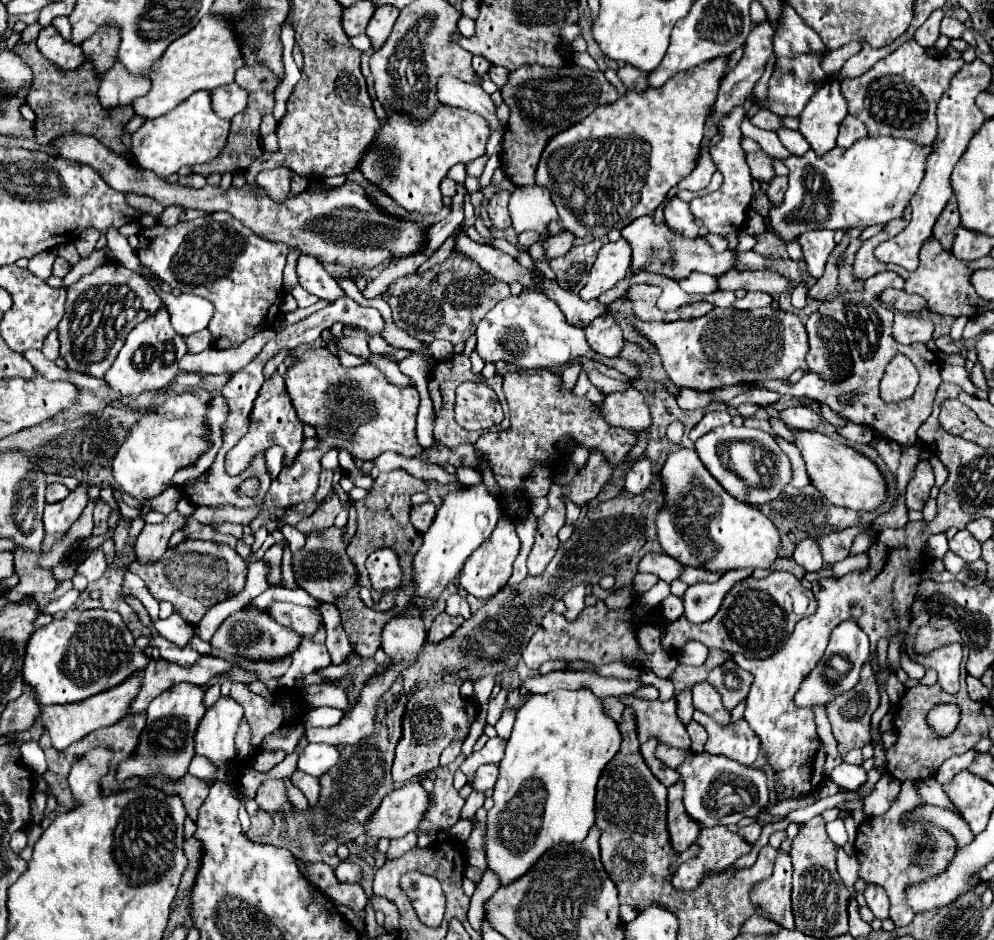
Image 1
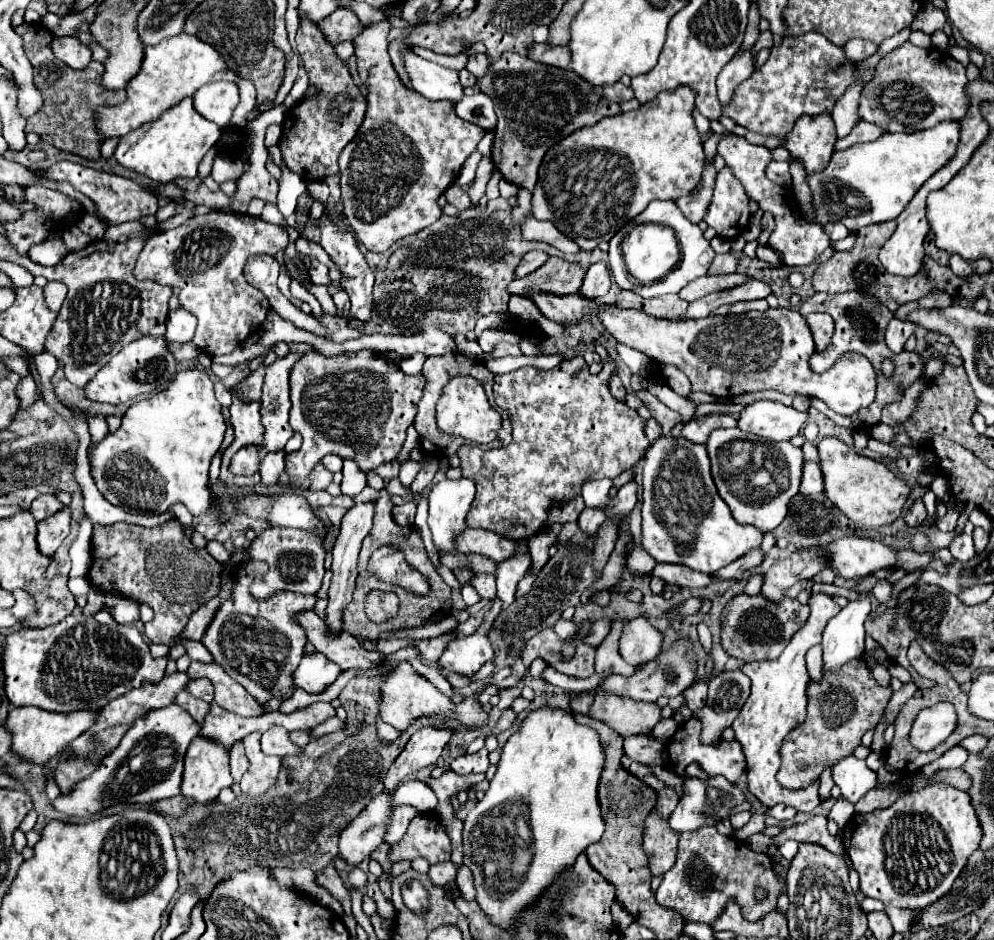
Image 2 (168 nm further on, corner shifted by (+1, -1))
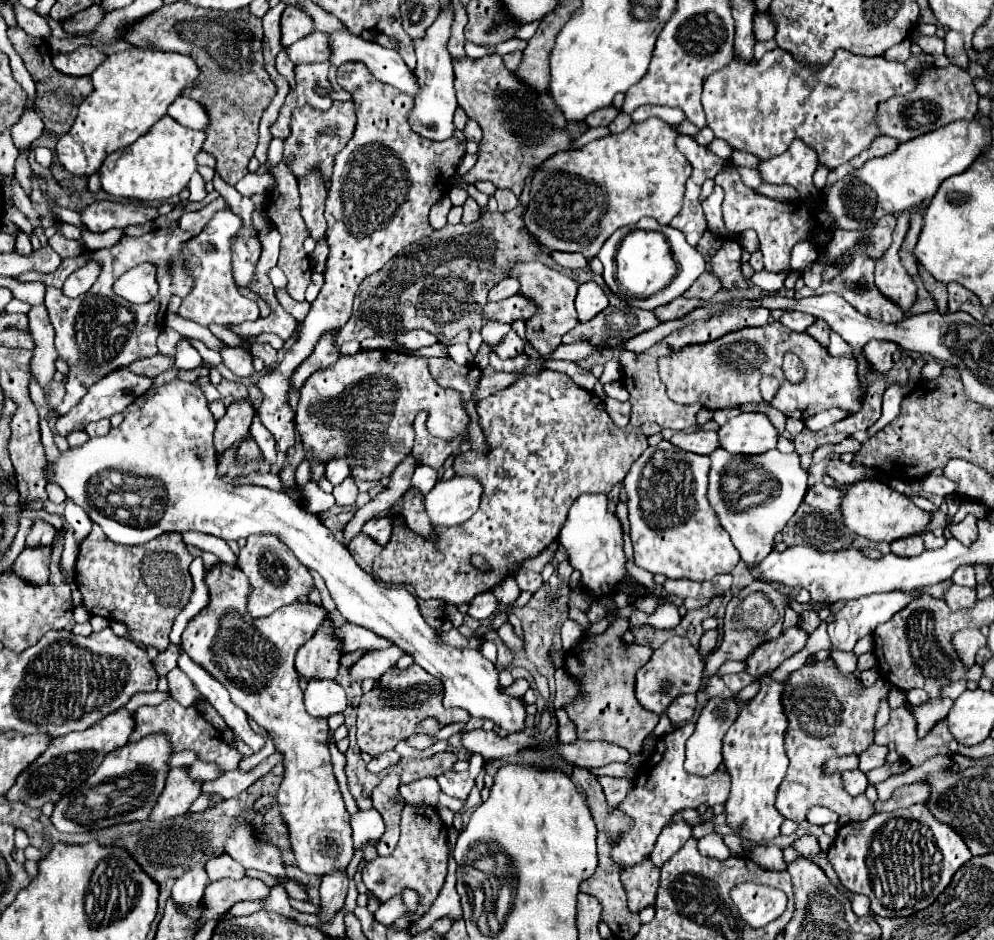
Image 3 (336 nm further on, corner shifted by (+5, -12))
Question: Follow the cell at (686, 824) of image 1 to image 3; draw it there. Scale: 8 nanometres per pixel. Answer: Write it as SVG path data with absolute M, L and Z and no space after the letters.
M644 860L642 864L638 864L638 868L630 868L620 874L630 912L640 912L642 908L654 906L656 888L658 888L658 872L660 868L654 868L650 860Z

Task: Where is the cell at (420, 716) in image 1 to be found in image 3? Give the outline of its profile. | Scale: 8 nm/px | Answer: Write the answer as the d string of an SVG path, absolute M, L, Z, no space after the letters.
M386 774L384 780L372 792L372 804L382 814L386 832L378 842L378 856L390 856L396 848L400 836L400 812L402 812L402 796L398 792L400 778L398 774Z

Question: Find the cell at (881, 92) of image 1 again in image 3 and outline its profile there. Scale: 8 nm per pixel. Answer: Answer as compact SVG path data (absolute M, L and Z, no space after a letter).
M954 66L932 68L930 72L920 76L918 88L910 92L910 96L888 100L878 106L878 126L882 128L882 134L892 136L900 142L908 142L954 120L972 120L976 116L976 104L978 92L968 72L962 72L962 68Z

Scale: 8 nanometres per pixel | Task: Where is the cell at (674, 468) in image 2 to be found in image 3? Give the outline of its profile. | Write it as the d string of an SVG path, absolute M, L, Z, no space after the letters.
M660 442L656 446L648 446L642 456L632 464L630 472L624 478L624 486L628 492L628 520L630 520L630 538L634 546L634 562L640 568L646 568L652 574L664 574L668 578L708 578L712 580L716 574L730 572L738 562L738 550L734 548L730 536L720 526L718 516L708 504L708 470L710 458L690 454L674 448L670 442Z

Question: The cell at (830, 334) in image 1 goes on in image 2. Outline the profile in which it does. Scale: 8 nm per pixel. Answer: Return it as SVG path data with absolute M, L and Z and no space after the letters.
M814 313L814 315L808 315L806 321L810 325L810 331L816 343L816 353L822 353L830 345L830 339L834 335L834 319L826 313Z

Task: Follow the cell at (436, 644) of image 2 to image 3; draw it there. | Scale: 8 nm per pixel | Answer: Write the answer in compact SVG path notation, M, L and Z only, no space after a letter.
M416 664L408 670L398 670L398 672L396 672L396 666L392 666L378 680L378 686L360 698L358 718L356 718L358 748L370 756L376 756L380 752L394 748L400 740L406 740L416 734L428 734L430 738L434 738L436 732L424 732L418 726L426 718L434 718L440 728L452 722L468 722L470 714L466 714L464 710L446 710L442 706L444 688L442 684L432 684L432 682L434 682L434 676L430 676L426 670L418 668Z

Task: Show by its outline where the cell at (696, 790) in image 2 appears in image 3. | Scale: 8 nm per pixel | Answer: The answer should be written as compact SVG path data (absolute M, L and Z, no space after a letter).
M674 822L670 826L666 826L662 830L662 834L658 836L654 850L650 854L652 866L662 868L666 864L666 860L670 860L670 856L674 856L682 844L686 844L686 840L690 838L690 826L684 822Z

